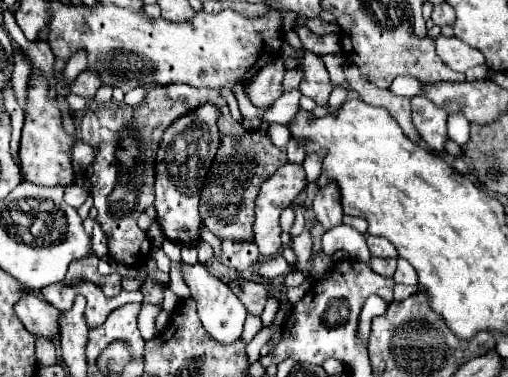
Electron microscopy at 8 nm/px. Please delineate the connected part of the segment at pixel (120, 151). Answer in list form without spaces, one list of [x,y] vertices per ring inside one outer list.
[[[191,85],[155,87],[147,93],[147,99],[135,107],[115,101],[105,105],[89,101],[89,109],[81,119],[81,141],[97,149],[97,153],[93,163],[85,169],[85,175],[89,175],[91,195],[99,213],[97,223],[107,235],[109,255],[113,261],[139,267],[141,259],[149,257],[151,243],[145,231],[137,227],[137,217],[149,205],[153,205],[155,199],[155,151],[159,147],[163,127],[167,127],[171,119],[183,115],[183,111],[191,111],[191,107],[199,107],[199,103],[207,101],[223,107],[223,119],[219,119],[219,131],[223,135],[239,135],[239,131],[247,131],[243,125],[231,119],[225,99],[213,89],[195,89]]]

